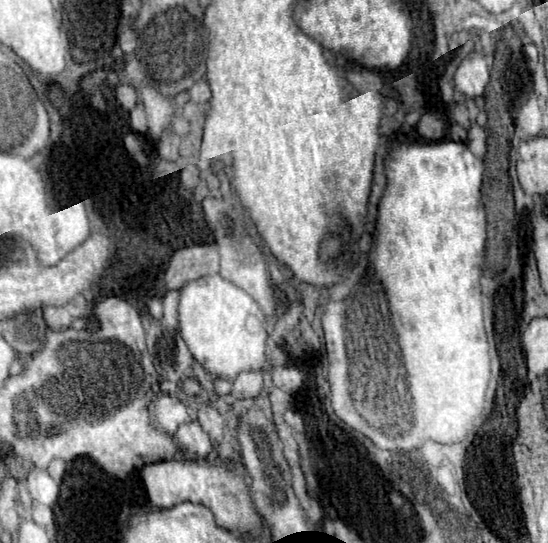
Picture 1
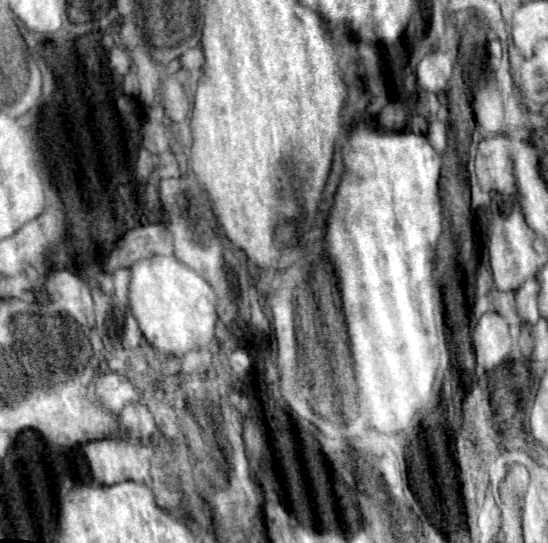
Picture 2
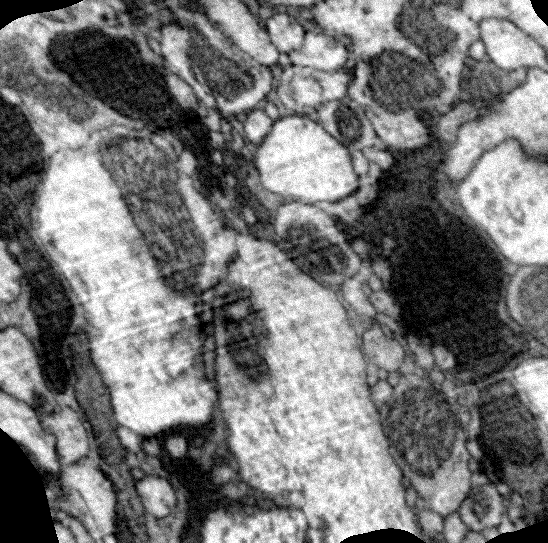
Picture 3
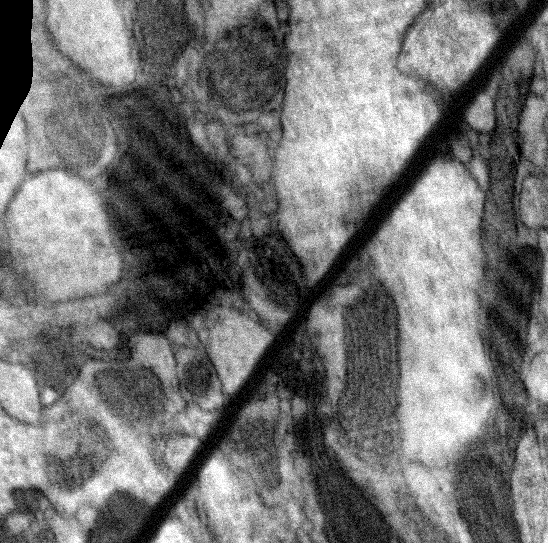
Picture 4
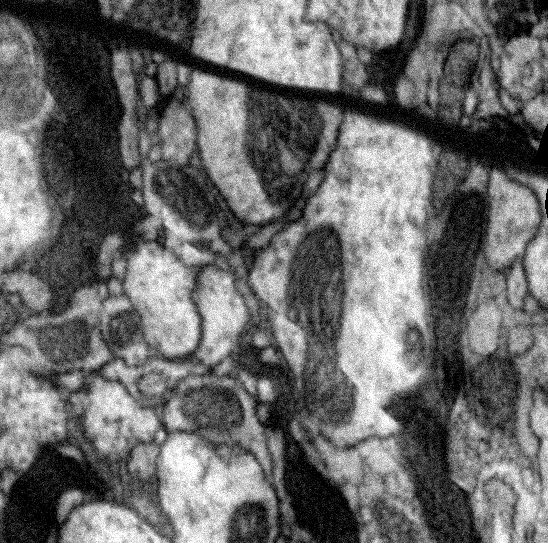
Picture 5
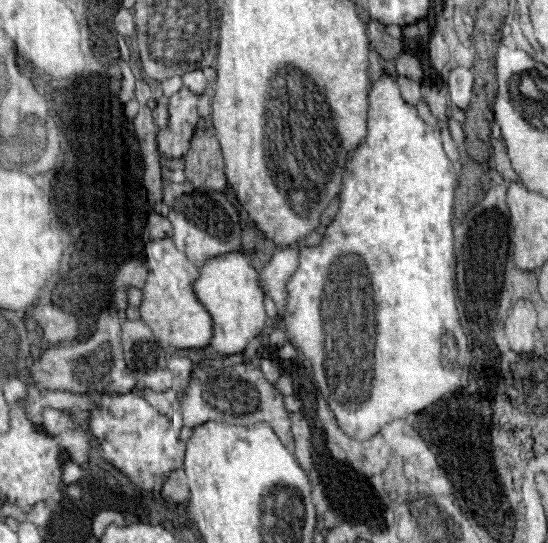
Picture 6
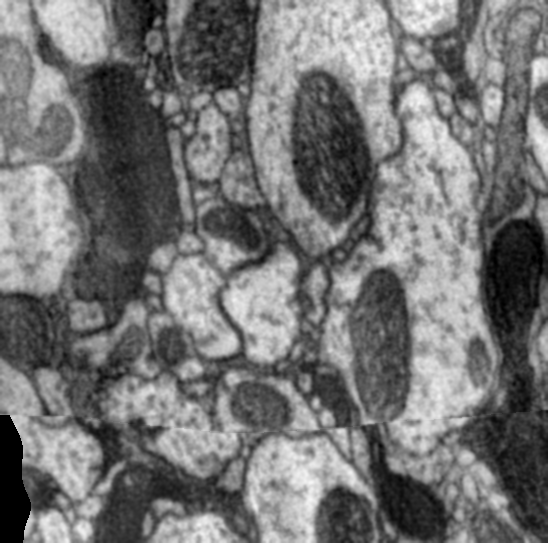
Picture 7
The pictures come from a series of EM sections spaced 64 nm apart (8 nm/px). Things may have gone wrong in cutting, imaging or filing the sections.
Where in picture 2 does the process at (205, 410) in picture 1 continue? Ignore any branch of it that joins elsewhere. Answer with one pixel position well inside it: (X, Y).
(165, 418)

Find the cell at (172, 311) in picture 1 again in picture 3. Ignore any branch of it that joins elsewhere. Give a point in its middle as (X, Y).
(360, 165)

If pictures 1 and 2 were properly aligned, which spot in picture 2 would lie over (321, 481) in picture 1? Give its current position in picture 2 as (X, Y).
(264, 466)

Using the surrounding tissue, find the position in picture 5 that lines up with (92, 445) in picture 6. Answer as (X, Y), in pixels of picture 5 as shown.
(62, 418)

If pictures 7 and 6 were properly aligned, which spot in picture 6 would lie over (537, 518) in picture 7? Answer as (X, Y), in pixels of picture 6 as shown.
(477, 504)

